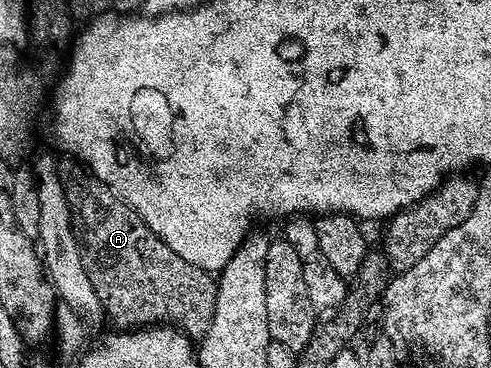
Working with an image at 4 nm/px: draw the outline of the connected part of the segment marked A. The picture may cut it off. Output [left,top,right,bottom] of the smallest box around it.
[62,173,216,337]

